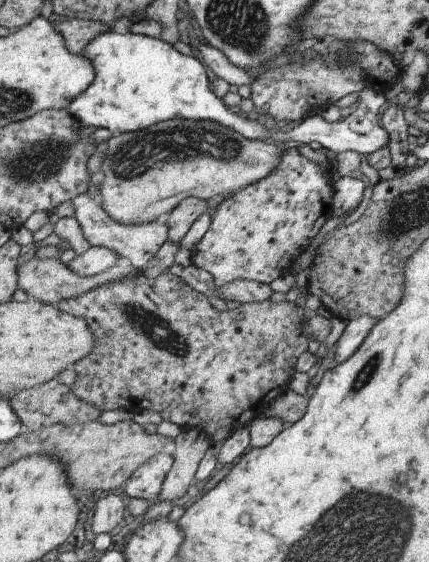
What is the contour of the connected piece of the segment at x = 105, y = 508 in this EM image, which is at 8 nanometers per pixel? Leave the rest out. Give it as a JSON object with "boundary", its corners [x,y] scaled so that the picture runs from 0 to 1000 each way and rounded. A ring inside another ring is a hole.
{"boundary":[[[252,881],[221,893],[212,941],[219,948],[263,952],[284,932],[291,916],[291,899],[273,881]]]}

